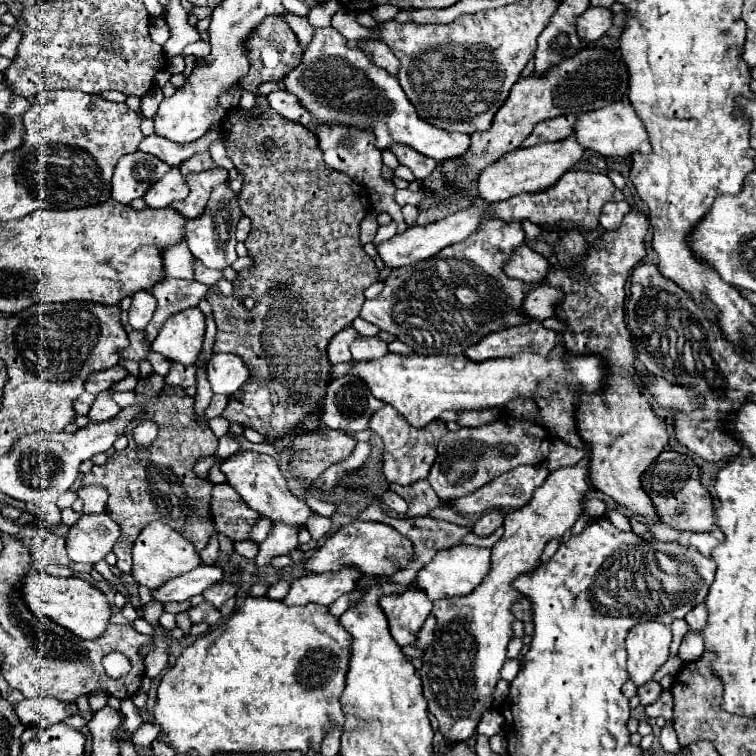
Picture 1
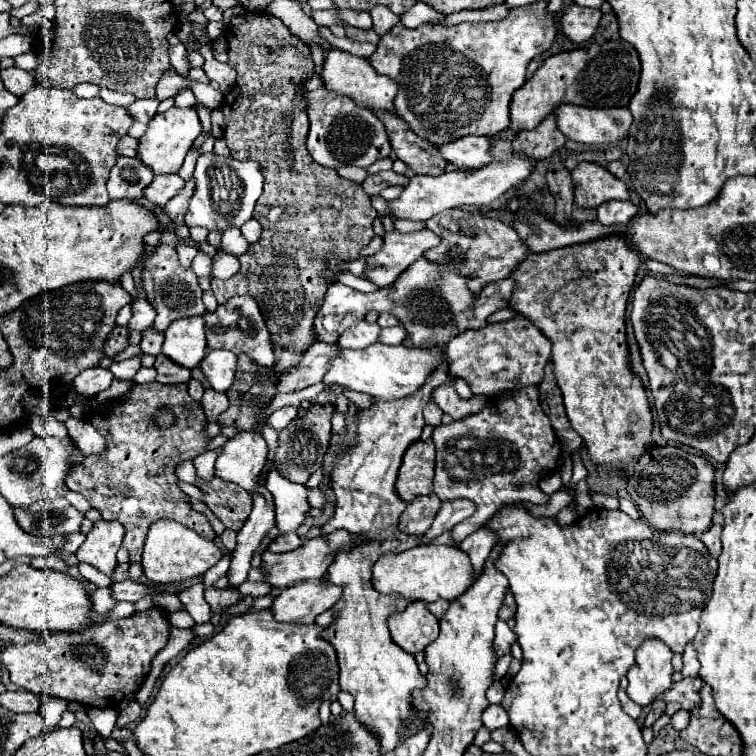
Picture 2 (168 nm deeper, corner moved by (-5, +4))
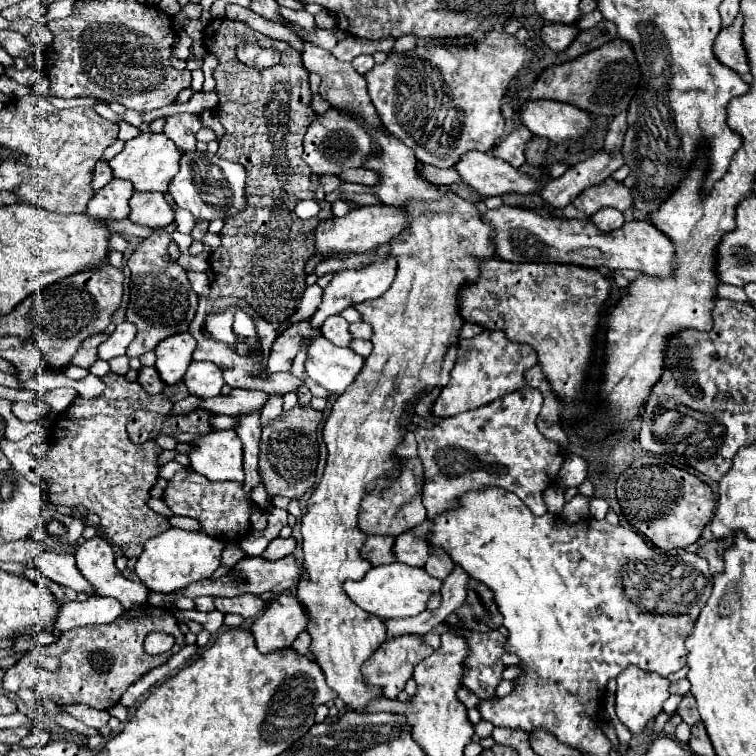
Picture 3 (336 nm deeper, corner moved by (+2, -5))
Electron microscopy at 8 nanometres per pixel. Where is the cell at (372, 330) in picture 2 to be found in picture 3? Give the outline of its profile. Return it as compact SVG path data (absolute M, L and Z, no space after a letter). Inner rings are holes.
M343 316L327 318L327 322L323 322L321 326L321 332L335 346L349 346L353 340L353 334L349 332L349 322Z

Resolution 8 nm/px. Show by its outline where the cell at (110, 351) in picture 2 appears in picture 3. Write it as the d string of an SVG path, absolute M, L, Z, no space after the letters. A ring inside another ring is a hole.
M95 334L95 336L87 338L87 342L83 342L79 354L75 354L75 358L71 362L75 366L89 368L97 360L97 348L99 348L99 344L103 344L105 340L107 340L107 334Z

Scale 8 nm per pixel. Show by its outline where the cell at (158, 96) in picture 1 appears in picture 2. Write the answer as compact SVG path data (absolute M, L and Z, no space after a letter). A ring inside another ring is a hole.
M144 99L144 101L134 101L126 107L126 113L134 119L134 121L140 121L140 123L148 123L154 113L156 113L156 107L158 107L158 101L156 99Z

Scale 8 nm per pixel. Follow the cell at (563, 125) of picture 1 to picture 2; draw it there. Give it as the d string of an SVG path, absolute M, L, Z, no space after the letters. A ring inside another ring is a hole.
M550 115L536 129L518 131L512 139L512 147L516 153L530 159L548 159L564 141L566 137L556 129L556 115Z

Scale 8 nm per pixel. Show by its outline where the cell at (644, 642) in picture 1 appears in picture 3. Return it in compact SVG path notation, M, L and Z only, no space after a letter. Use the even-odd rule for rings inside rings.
M627 666L617 676L617 716L633 732L639 734L649 720L653 720L663 702L669 698L669 680L641 670L639 666Z

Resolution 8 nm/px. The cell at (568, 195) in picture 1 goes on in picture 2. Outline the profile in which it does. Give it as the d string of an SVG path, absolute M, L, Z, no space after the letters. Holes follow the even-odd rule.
M580 163L572 171L572 183L574 201L584 209L594 209L610 199L630 199L624 181L594 163Z

